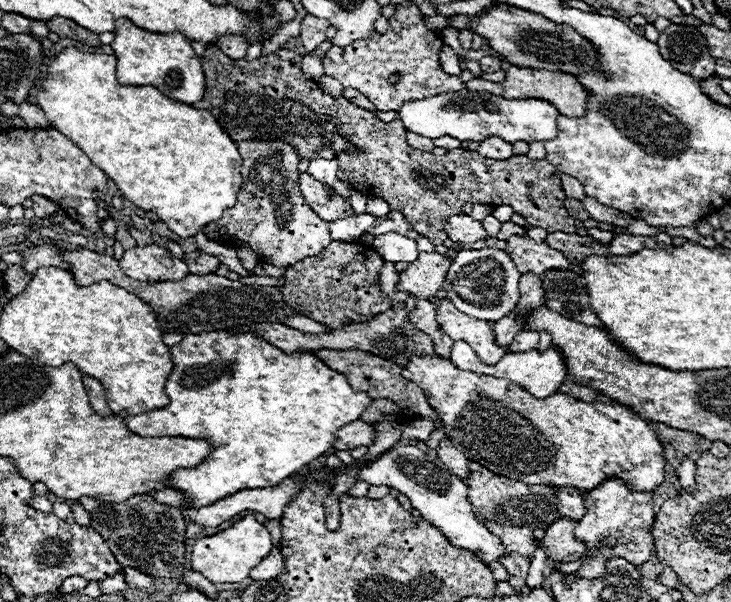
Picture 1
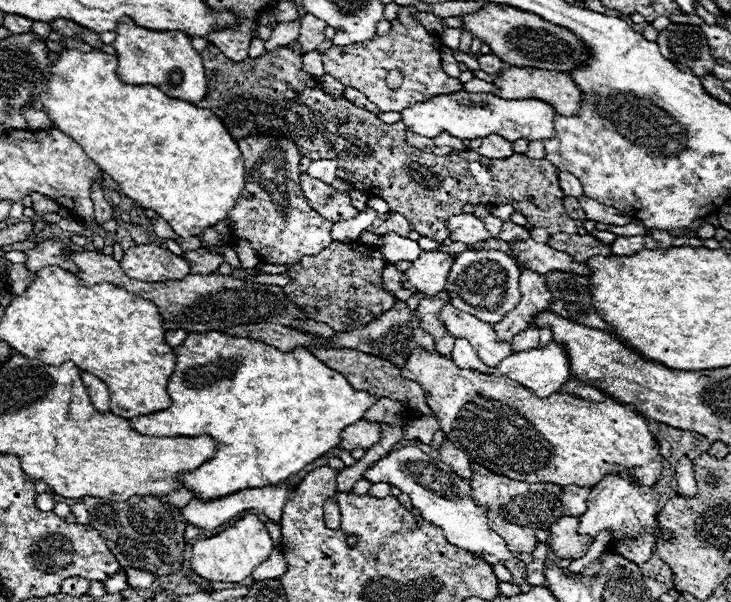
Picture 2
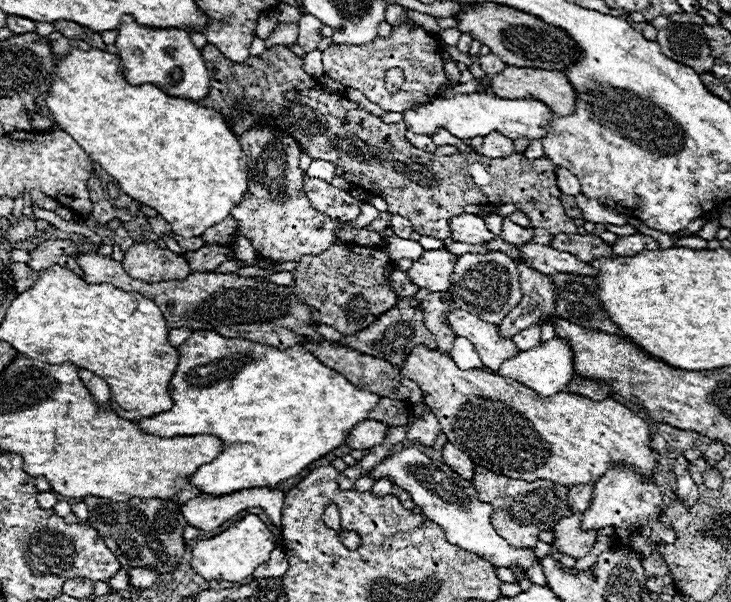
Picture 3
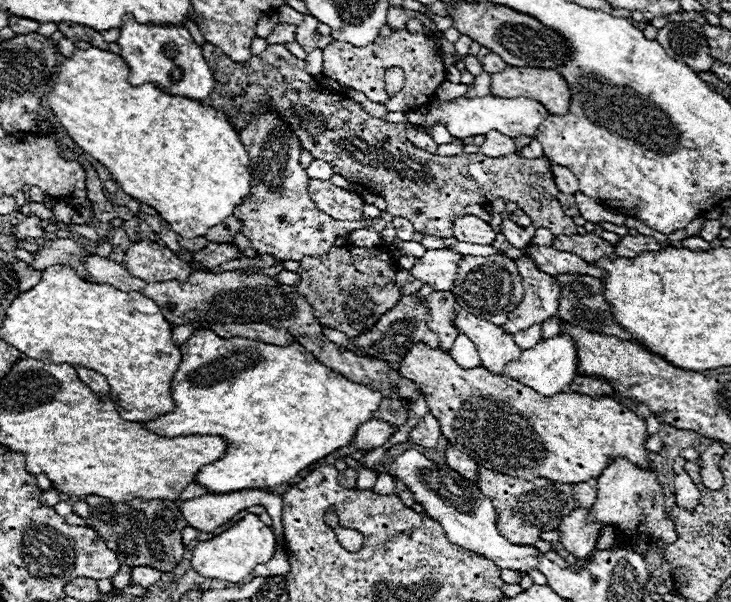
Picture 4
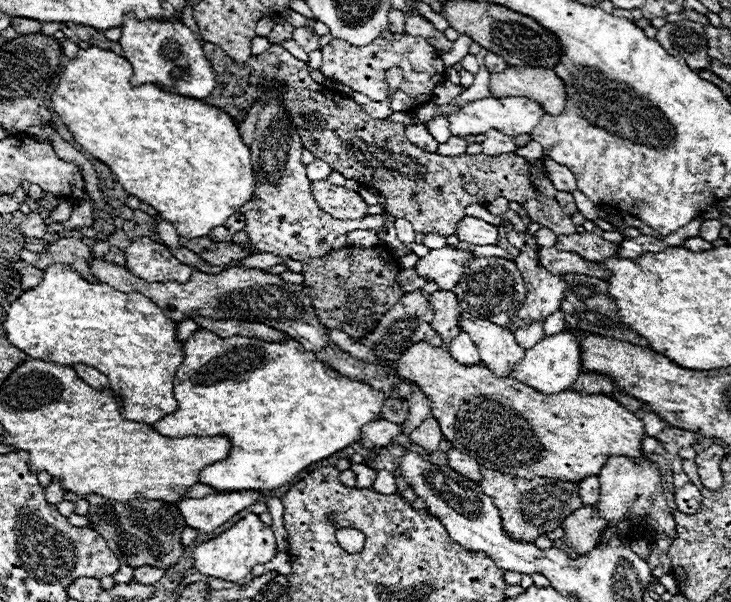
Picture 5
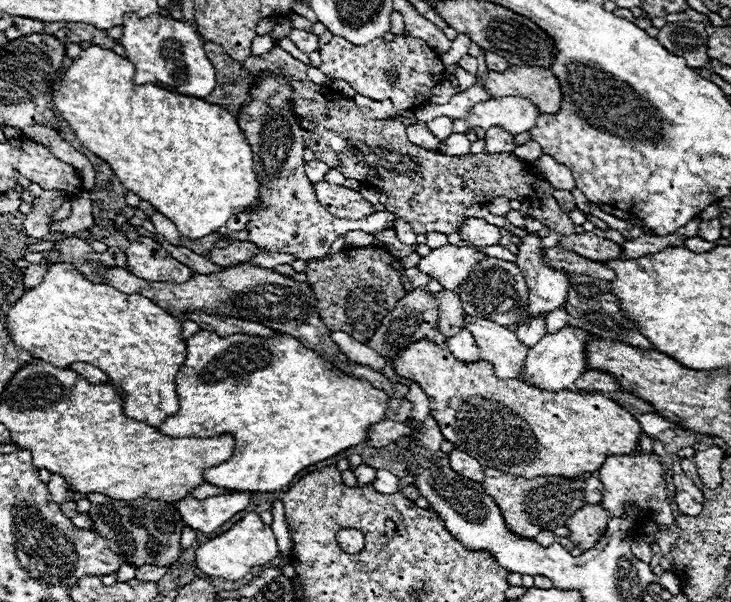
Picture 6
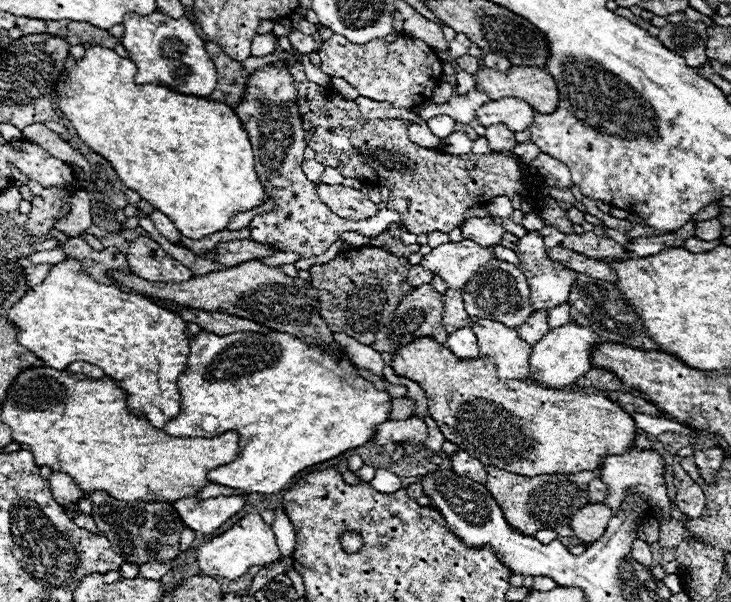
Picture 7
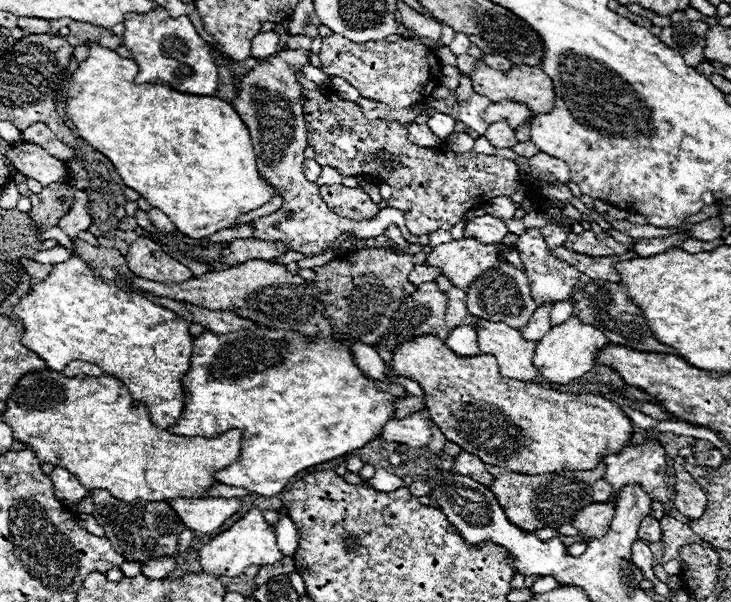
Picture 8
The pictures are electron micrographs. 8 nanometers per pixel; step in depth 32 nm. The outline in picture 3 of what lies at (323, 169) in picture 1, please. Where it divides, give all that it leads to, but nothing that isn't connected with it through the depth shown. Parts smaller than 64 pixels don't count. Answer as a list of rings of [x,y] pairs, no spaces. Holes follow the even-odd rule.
[[[312,160],[310,164],[310,178],[320,178],[324,182],[332,182],[336,176],[336,164],[328,160]]]

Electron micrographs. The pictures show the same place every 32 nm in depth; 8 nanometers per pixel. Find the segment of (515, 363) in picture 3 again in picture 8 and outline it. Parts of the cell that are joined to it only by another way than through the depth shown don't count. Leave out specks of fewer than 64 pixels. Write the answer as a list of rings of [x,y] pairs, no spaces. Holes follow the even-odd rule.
[[[576,316],[568,318],[568,322],[554,326],[538,344],[536,344],[536,354],[534,354],[534,366],[538,368],[540,376],[548,384],[570,384],[572,380],[584,376],[590,368],[594,368],[594,358],[596,352],[610,344],[600,330],[596,330],[590,324],[580,324]]]

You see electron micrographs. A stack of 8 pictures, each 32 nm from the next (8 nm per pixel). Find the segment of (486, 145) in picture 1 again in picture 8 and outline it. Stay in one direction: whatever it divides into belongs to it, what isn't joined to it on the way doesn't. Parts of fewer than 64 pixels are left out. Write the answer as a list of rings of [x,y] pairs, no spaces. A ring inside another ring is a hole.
[[[496,122],[488,126],[484,136],[494,148],[512,148],[516,144],[516,132],[506,122]]]

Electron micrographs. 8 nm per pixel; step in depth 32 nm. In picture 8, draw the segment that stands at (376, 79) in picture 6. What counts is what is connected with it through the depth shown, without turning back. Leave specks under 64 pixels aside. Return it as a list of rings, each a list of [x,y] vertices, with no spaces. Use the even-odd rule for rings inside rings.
[[[332,34],[322,40],[322,50],[318,56],[322,60],[324,74],[340,76],[350,82],[364,98],[384,102],[392,108],[408,108],[412,104],[426,102],[432,96],[432,90],[440,84],[440,60],[416,38],[400,38],[398,42],[374,40],[366,44],[354,44],[340,34]]]

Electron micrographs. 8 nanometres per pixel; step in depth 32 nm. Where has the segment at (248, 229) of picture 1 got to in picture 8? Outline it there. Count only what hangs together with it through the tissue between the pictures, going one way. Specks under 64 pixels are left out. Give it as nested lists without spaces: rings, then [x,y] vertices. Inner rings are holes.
[[[294,50],[294,52],[280,52],[272,56],[268,62],[258,64],[252,72],[248,72],[240,82],[240,94],[236,98],[236,112],[246,124],[250,132],[252,146],[256,150],[256,166],[260,176],[268,176],[268,184],[274,188],[276,196],[282,196],[282,208],[274,214],[256,218],[252,238],[270,240],[270,242],[284,242],[290,250],[300,252],[304,256],[322,254],[328,244],[332,244],[340,234],[356,234],[360,238],[376,238],[380,236],[390,224],[396,224],[402,236],[410,236],[404,216],[394,208],[392,212],[382,210],[378,218],[354,222],[346,220],[322,202],[318,194],[318,186],[306,180],[302,172],[304,162],[304,148],[306,142],[306,128],[304,128],[304,114],[300,106],[300,84],[296,82],[294,70],[300,70],[308,62],[308,52]]]

